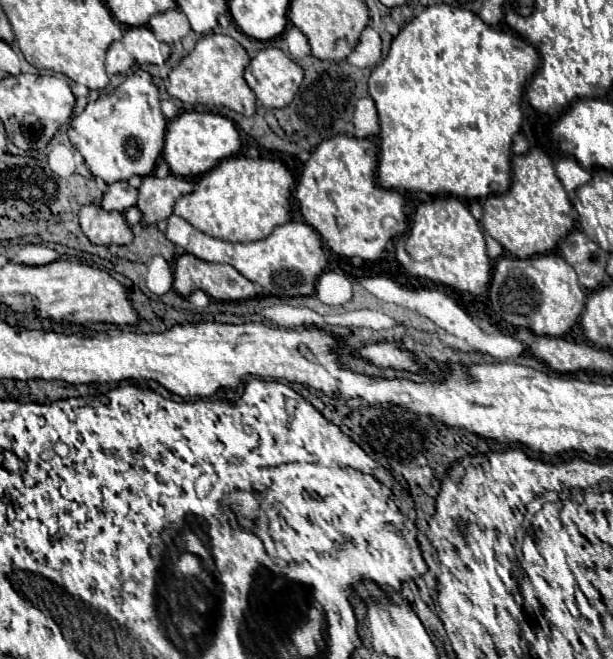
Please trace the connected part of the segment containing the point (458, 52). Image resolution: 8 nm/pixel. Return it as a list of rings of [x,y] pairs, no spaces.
[[[433,5],[419,13],[413,21],[409,21],[401,33],[393,39],[391,51],[385,61],[373,69],[369,77],[369,95],[373,97],[377,111],[379,111],[379,125],[381,125],[381,145],[379,145],[379,167],[377,167],[377,183],[383,189],[395,191],[423,191],[427,195],[453,195],[459,199],[485,199],[495,193],[503,193],[511,181],[511,141],[513,135],[518,133],[522,126],[523,115],[521,101],[525,86],[529,83],[531,75],[535,73],[539,63],[539,53],[531,47],[525,39],[511,31],[495,31],[493,27],[485,25],[475,13],[467,9],[457,9],[451,5]]]

